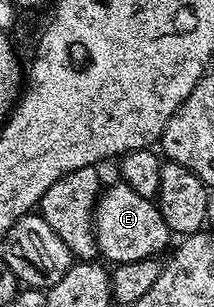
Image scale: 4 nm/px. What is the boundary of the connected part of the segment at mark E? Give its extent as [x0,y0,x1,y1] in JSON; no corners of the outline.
[95,180,172,263]

